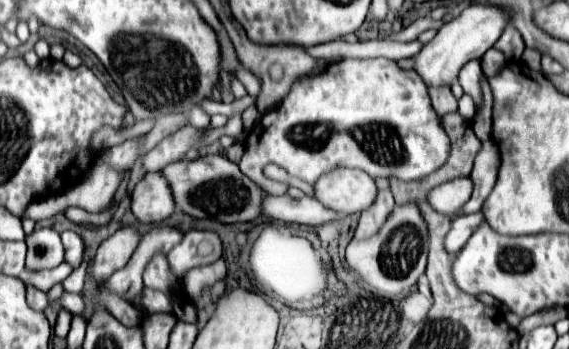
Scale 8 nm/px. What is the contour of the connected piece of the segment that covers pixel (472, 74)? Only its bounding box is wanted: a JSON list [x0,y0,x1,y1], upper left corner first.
[457,59,481,107]

